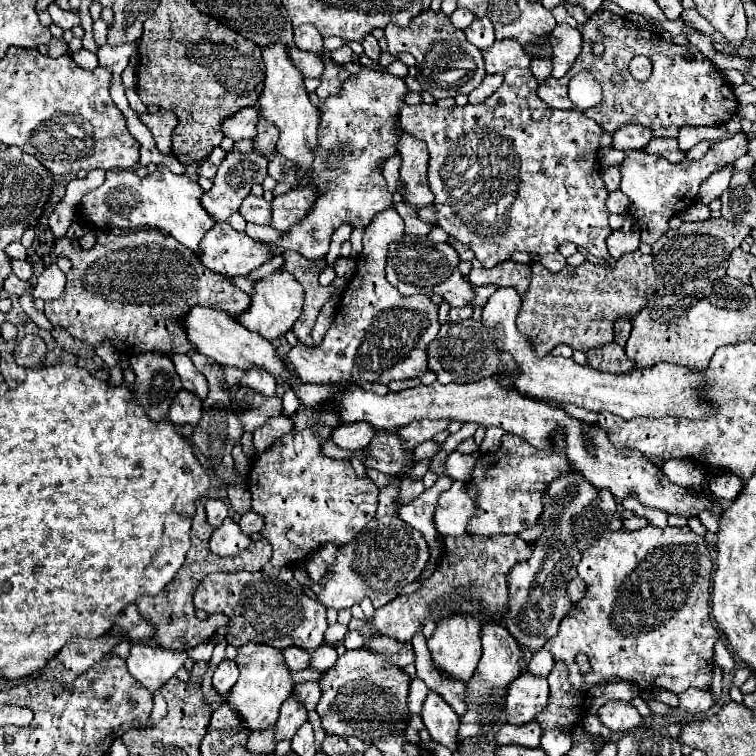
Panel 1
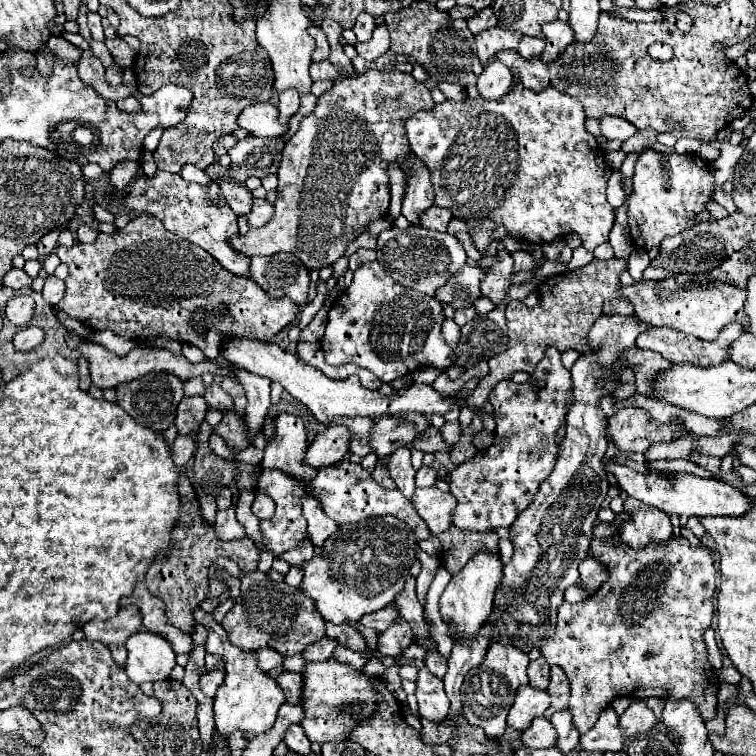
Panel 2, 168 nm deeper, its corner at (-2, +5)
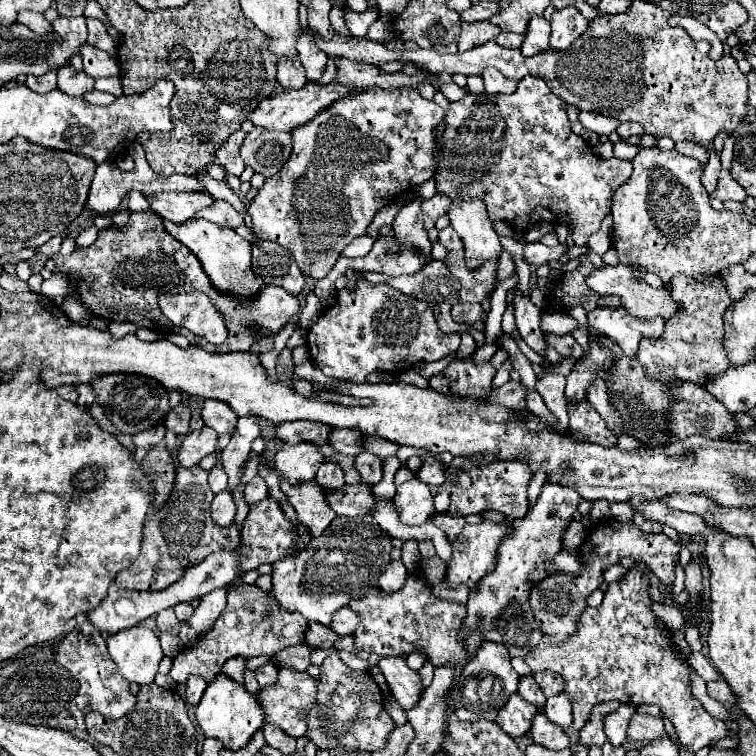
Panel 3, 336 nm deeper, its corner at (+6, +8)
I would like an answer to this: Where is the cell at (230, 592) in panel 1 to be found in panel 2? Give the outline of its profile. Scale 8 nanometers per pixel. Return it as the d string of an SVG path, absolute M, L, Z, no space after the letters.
M249 571L243 575L241 579L241 595L235 599L233 609L225 615L223 619L223 629L229 635L229 641L233 645L237 645L243 651L259 651L261 647L271 647L275 651L279 651L285 657L303 653L305 647L309 647L311 643L315 643L317 639L321 639L325 635L325 619L321 619L321 613L313 607L313 599L309 599L307 595L301 593L299 587L291 587L285 581L277 583L271 581L267 573L261 571Z

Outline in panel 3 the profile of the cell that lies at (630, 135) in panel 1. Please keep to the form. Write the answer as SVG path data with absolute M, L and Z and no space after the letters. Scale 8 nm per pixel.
M579 112L579 122L595 134L611 134L619 126L619 122L615 118L595 114L595 112Z

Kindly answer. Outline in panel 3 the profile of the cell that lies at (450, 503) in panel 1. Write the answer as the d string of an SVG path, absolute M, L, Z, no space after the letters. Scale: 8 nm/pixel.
M417 478L397 486L393 504L399 512L399 520L407 526L425 524L435 514L433 496L429 492L429 486Z

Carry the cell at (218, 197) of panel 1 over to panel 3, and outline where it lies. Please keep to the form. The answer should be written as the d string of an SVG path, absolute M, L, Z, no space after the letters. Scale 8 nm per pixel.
M253 128L241 146L241 158L257 174L269 178L285 166L291 156L291 148L293 140L289 132L269 132L265 128Z

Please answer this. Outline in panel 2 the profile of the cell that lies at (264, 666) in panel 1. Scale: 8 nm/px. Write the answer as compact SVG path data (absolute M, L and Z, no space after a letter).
M197 609L193 615L195 615L195 621L203 623L209 631L209 637L205 643L207 653L221 655L225 661L225 671L227 671L225 683L219 687L219 691L215 695L215 703L213 703L215 729L221 733L221 737L227 737L237 729L249 737L257 737L257 735L269 731L269 727L273 727L273 723L277 719L279 707L285 703L285 693L281 691L279 683L269 673L265 673L257 667L255 651L243 651L239 647L235 647L233 643L229 643L223 627L219 623L215 623L211 613Z

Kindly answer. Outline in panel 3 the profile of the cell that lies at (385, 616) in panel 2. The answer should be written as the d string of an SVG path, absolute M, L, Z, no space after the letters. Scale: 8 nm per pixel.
M345 606L333 614L333 624L329 624L329 628L339 636L343 636L343 634L351 634L357 624L359 624L359 616Z

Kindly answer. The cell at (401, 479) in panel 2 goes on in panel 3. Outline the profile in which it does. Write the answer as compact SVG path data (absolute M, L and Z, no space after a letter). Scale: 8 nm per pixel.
M363 452L361 456L355 458L355 468L361 474L361 480L365 484L379 484L381 476L383 476L383 466L381 466L381 458L377 458L375 454Z

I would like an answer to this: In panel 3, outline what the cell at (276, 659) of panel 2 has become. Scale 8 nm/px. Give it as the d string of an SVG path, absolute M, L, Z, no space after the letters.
M233 658L227 664L223 664L223 668L221 668L221 674L229 676L231 680L237 680L237 682L243 682L243 672L245 672L245 658Z

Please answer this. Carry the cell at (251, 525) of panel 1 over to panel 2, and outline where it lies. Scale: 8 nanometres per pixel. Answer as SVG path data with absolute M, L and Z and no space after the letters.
M257 493L255 495L255 501L253 501L253 513L257 519L271 519L273 517L273 511L275 511L275 503L269 495L263 495L263 493Z

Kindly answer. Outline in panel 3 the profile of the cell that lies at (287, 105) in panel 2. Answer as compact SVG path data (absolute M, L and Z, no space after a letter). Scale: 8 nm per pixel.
M277 60L277 80L283 88L301 88L307 84L299 60Z

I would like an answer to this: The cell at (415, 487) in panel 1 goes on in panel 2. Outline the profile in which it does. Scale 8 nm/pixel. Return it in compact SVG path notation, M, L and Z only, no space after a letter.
M423 465L415 475L415 485L417 487L429 487L429 485L435 485L435 479L437 479L437 471L433 467Z

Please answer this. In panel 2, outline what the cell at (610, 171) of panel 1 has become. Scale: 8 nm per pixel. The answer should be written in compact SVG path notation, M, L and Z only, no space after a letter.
M645 130L643 133L639 131L637 135L633 135L631 139L627 139L627 141L623 143L621 151L623 151L625 155L631 155L631 153L639 153L639 151L643 151L643 149L645 149L645 147L651 143L651 139L647 138L652 136L654 131L655 130Z

